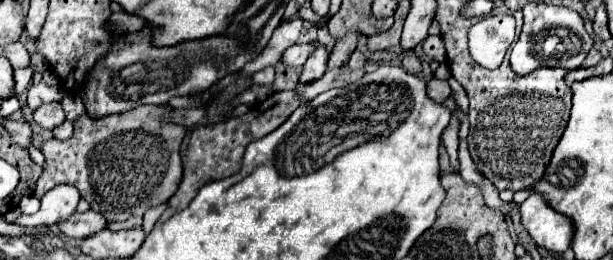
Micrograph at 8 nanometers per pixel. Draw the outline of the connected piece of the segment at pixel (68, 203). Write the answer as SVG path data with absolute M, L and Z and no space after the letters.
M60 184L60 186L48 190L42 196L42 200L40 200L42 206L40 206L40 210L36 214L32 214L32 216L22 214L16 220L16 224L30 226L30 228L60 224L60 222L64 222L66 218L70 218L76 212L78 200L80 200L80 194L78 194L78 190L74 186Z

